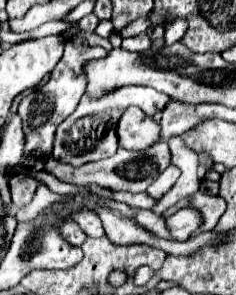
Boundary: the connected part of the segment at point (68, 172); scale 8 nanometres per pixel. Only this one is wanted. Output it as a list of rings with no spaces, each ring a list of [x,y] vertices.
[[[156,141],[154,145],[150,145],[144,151],[128,151],[128,149],[118,149],[112,157],[108,159],[100,159],[82,167],[70,167],[64,165],[60,161],[56,161],[52,155],[42,157],[44,169],[48,173],[52,173],[54,177],[58,177],[60,181],[66,183],[74,183],[74,185],[88,185],[88,183],[96,183],[100,187],[108,187],[108,189],[116,189],[116,191],[130,191],[130,193],[140,193],[146,191],[148,185],[170,165],[170,149],[164,141]]]

